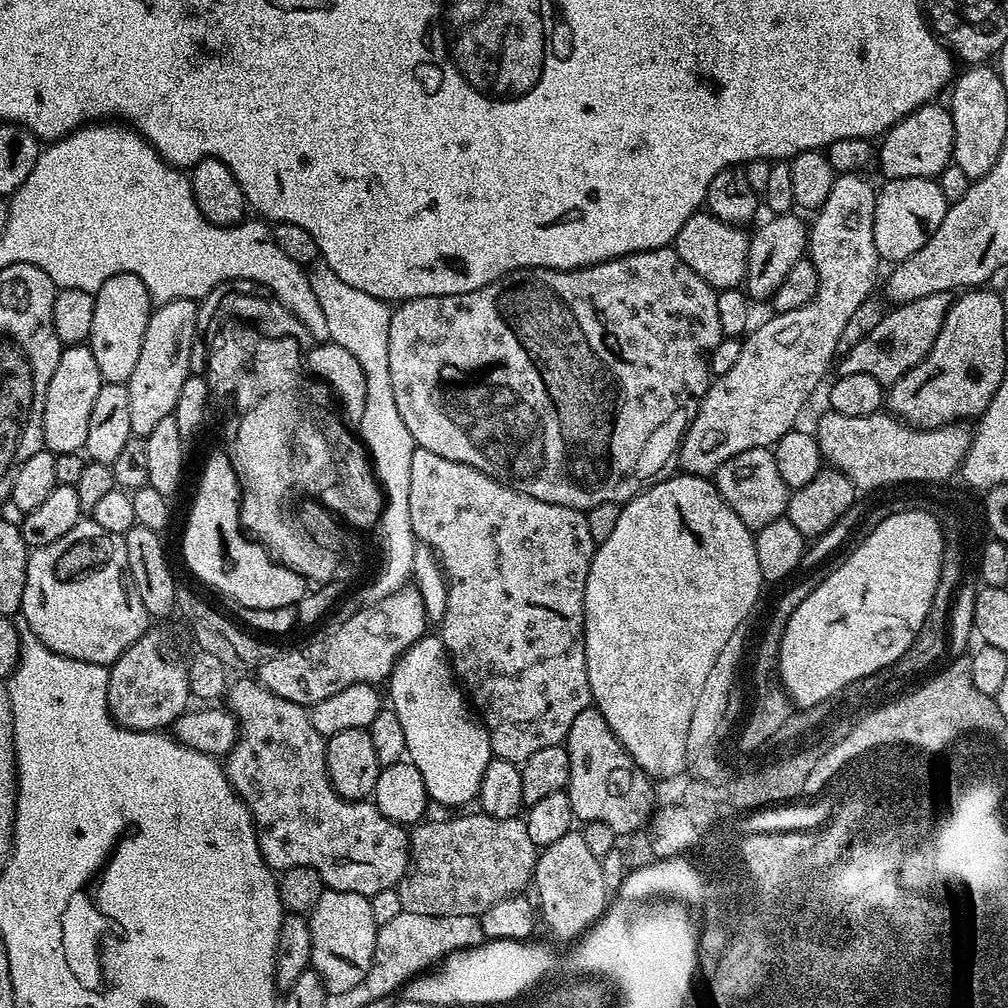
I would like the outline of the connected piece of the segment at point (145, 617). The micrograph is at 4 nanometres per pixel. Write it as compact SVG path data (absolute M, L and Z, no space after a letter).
M81 518L62 538L28 553L26 586L22 590L19 615L45 646L63 656L110 666L128 647L149 631L150 617L128 569L123 536L102 530L91 518Z

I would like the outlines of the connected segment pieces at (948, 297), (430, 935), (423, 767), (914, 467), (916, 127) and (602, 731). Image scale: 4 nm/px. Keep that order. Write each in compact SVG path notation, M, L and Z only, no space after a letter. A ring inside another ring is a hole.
M939 292L926 294L926 298L918 298L914 302L897 304L889 307L884 317L874 330L862 337L853 349L841 355L838 360L839 375L870 374L870 378L878 378L878 382L890 386L904 372L910 371L934 346L934 338L938 338L938 330L942 330L942 322L950 310L953 293Z
M406 911L400 912L398 918L393 918L391 922L379 925L376 936L380 942L375 947L375 963L366 974L362 985L362 992L372 1000L380 1000L391 992L399 993L409 980L436 968L455 952L473 948L485 939L477 917L466 914L410 914Z
M425 634L421 640L414 642L396 659L391 676L386 681L390 706L402 721L402 730L406 733L406 756L414 766L418 766L418 774L426 782L428 799L433 805L445 804L448 810L460 810L463 804L477 799L482 786L482 774L486 774L486 766L493 760L492 747L488 730L478 719L477 713L470 707L461 685L458 683L444 641L436 634Z
M831 410L825 411L825 413L825 416L817 422L816 428L814 427L814 435L820 447L821 457L823 457L831 467L849 476L849 478L855 482L857 489L860 490L864 490L864 488L884 488L887 484L908 484L911 480L944 480L947 476L955 477L960 471L960 463L966 458L966 454L972 445L973 429L964 422L947 424L941 428L914 428L911 424L905 424L900 417L893 416L884 410L875 412L874 414L866 414L862 418L850 418L846 414L838 414Z
M940 102L924 104L884 133L878 144L878 164L888 180L898 178L939 178L953 163L954 118ZM881 143L881 144L880 144Z
M595 708L582 710L570 725L566 741L570 758L570 778L567 794L570 798L572 815L577 821L589 824L602 822L616 832L617 837L628 838L639 833L652 819L653 811L648 808L648 788L654 784L630 758L630 754L618 742L614 730Z

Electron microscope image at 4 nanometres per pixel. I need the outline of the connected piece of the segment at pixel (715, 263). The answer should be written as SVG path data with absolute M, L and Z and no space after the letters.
M701 210L686 218L682 230L678 230L674 247L678 258L682 258L682 262L686 262L686 266L690 266L690 270L694 270L702 282L714 289L723 290L743 285L749 239L749 233L743 227L722 222L711 212Z

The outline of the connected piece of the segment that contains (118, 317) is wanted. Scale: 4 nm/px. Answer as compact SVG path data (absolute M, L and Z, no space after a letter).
M114 274L96 293L94 322L87 338L88 349L98 362L98 370L106 384L127 384L138 354L142 350L142 334L146 334L146 322L150 322L154 301L148 295L148 288L134 274Z

